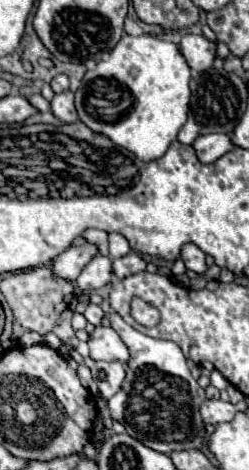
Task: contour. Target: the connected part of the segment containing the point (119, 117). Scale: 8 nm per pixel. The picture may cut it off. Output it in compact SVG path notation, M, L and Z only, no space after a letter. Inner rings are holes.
M124 34L122 40L114 46L106 60L100 60L94 70L88 70L76 90L76 112L80 122L84 122L92 132L98 132L110 138L116 146L122 146L136 154L140 160L150 162L160 158L168 146L176 140L178 130L186 122L188 102L190 102L190 68L182 58L178 44L164 42L144 36L128 36Z

